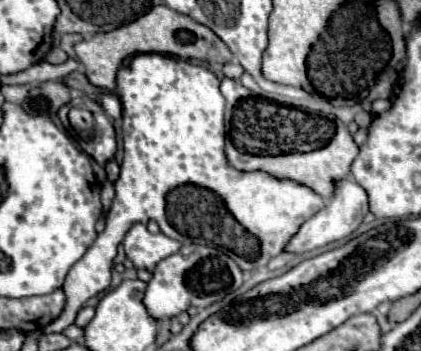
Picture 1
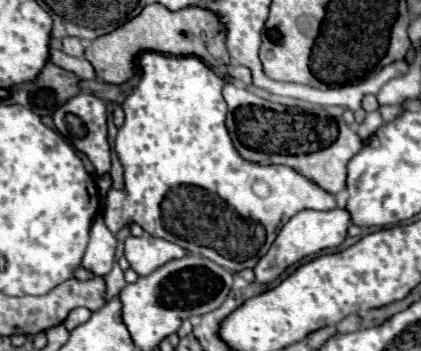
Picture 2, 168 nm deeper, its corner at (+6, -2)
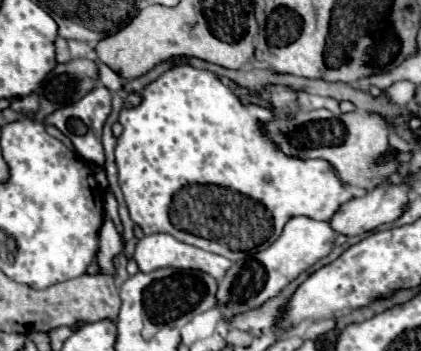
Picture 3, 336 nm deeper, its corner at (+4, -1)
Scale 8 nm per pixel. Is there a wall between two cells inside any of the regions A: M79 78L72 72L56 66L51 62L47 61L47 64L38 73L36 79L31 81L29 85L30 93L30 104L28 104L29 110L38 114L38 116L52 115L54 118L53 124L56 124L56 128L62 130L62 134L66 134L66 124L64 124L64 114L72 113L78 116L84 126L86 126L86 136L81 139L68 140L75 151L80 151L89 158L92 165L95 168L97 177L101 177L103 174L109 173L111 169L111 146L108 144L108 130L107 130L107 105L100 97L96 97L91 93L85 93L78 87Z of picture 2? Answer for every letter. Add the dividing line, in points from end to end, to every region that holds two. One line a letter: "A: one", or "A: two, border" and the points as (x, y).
A: two, border (81, 91), (59, 106), (54, 113)

